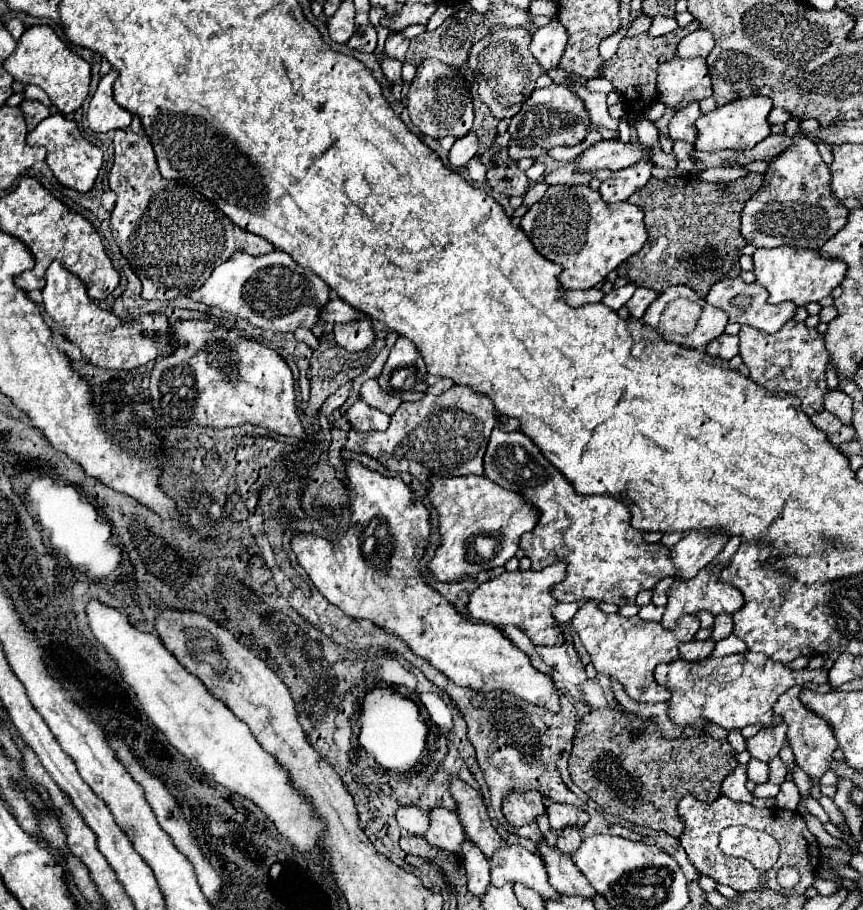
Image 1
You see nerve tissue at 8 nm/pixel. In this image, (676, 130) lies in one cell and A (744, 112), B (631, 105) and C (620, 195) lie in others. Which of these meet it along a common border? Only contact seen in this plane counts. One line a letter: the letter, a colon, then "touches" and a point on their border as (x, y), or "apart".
A: touches (696, 128)
B: apart
C: apart

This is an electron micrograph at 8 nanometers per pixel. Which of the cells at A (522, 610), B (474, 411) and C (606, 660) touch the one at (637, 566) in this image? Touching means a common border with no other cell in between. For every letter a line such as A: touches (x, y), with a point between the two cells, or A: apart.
A: touches (557, 582)
B: touches (483, 457)
C: touches (591, 601)

